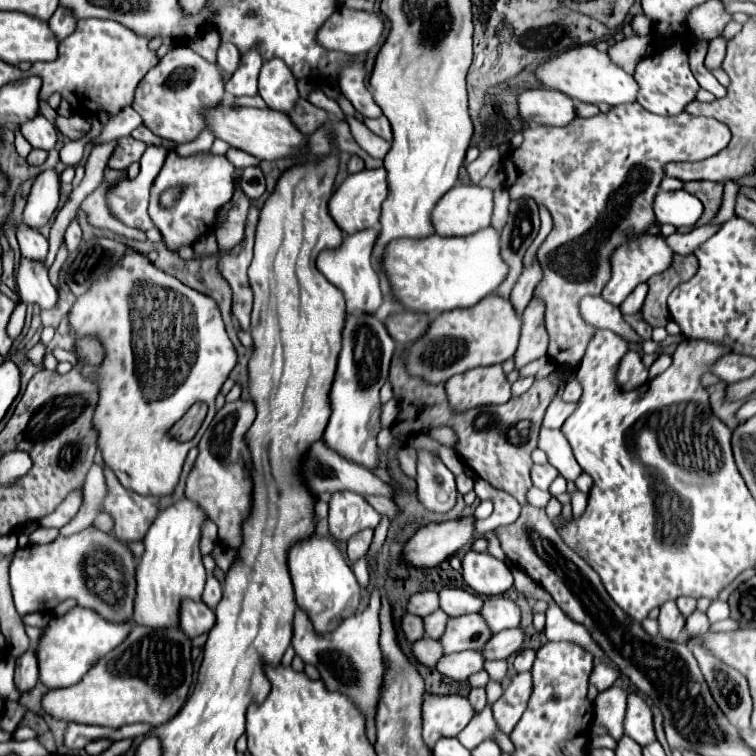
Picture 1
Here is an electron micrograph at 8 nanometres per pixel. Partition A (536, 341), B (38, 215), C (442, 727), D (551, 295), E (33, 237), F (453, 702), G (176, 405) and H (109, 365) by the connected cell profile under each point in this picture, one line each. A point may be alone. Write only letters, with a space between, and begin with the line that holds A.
A
B
C F
D
E
G H

